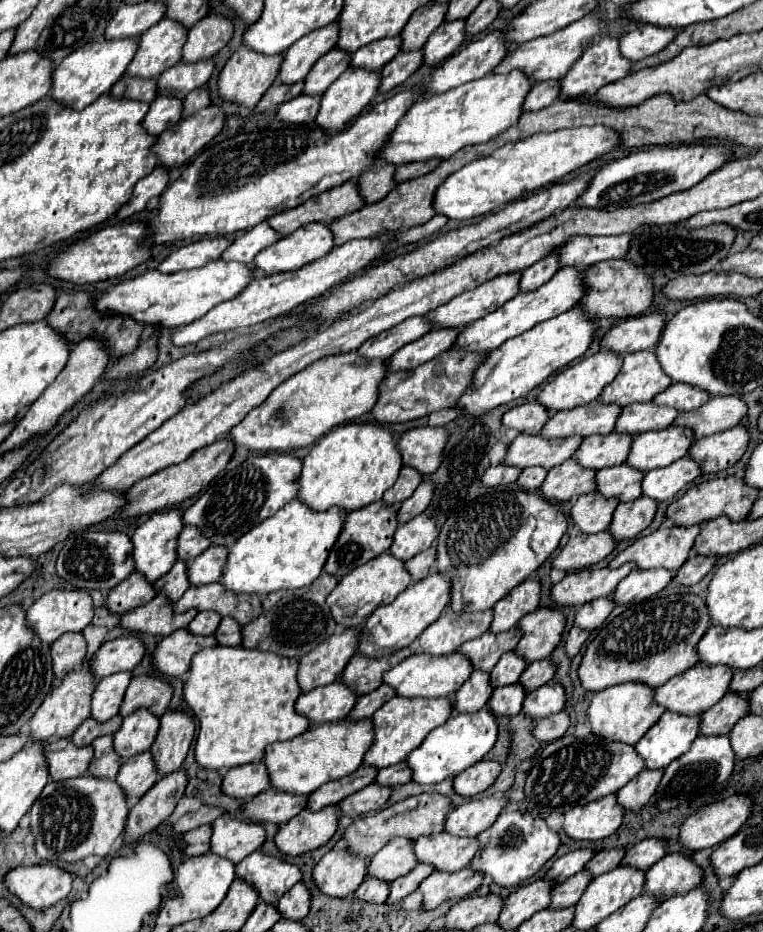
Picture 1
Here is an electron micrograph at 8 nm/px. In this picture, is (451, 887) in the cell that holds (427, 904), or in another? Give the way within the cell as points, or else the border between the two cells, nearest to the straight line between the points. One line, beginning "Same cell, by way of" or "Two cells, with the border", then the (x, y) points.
Same cell, by way of (439, 895)

